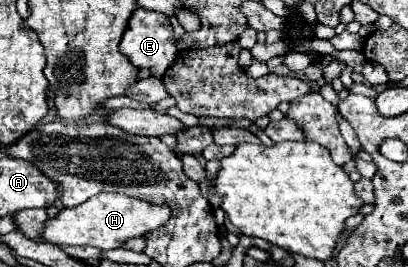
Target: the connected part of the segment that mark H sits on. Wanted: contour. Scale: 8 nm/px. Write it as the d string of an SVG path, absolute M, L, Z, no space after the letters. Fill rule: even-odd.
M98 194L80 206L64 208L58 218L48 218L44 240L60 246L94 246L100 250L122 248L130 238L144 238L148 232L158 230L172 216L168 204L150 204L124 194Z

